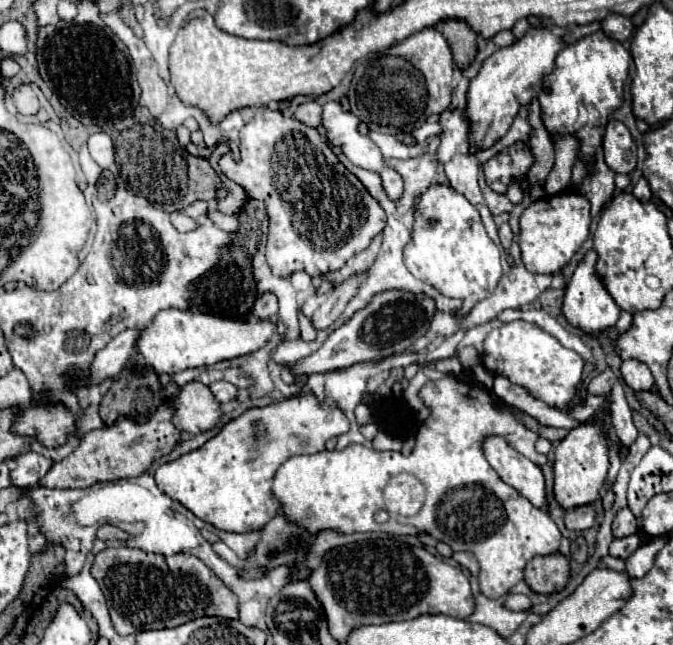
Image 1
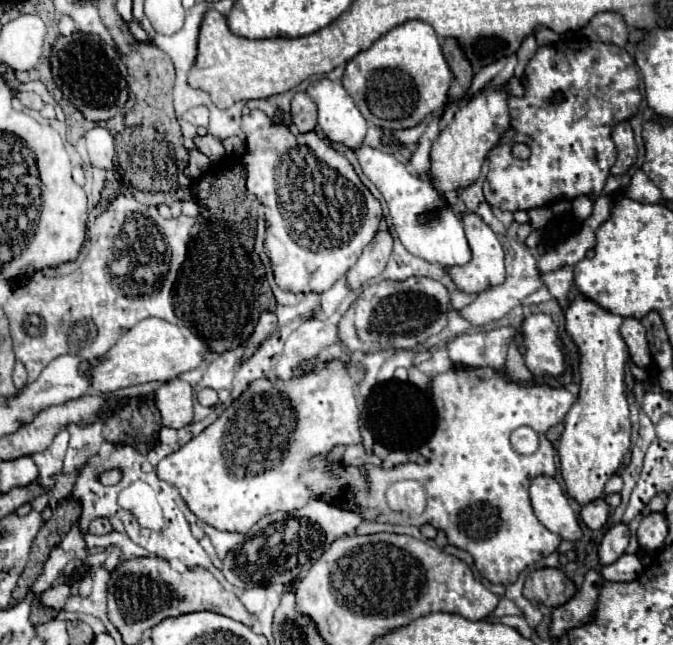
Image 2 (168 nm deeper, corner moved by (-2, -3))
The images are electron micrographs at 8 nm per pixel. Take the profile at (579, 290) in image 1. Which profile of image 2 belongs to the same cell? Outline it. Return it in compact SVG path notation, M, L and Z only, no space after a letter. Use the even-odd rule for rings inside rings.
M577 295L567 311L565 311L565 327L569 337L577 343L581 351L581 393L577 403L571 407L565 419L565 431L559 439L559 461L561 461L561 475L567 485L567 495L573 497L577 503L585 505L599 497L603 497L603 487L611 479L611 475L619 469L623 457L629 451L629 439L631 439L631 423L629 423L629 407L625 397L625 383L623 383L623 367L627 361L627 345L619 335L619 327L623 323L623 317L613 315L611 311L599 307L595 301L585 299L583 295Z

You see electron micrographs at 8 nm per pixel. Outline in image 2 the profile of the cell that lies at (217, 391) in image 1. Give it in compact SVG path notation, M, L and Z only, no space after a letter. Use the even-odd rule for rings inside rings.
M201 389L199 393L197 393L197 401L201 403L201 405L205 405L205 407L209 407L209 405L215 405L217 401L219 401L219 397L217 397L217 391L213 391L213 389Z

